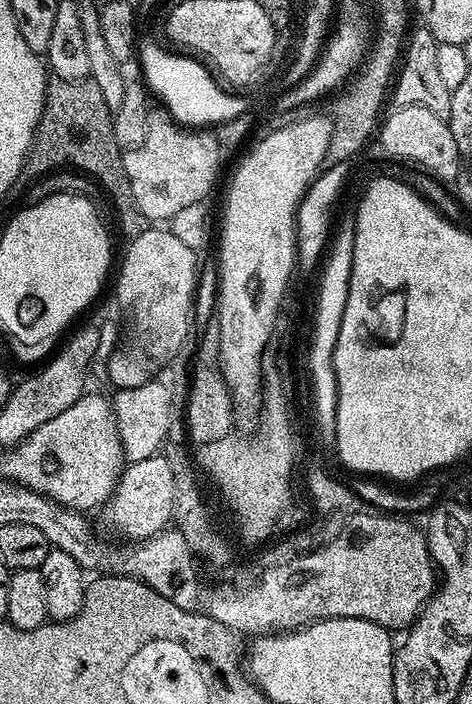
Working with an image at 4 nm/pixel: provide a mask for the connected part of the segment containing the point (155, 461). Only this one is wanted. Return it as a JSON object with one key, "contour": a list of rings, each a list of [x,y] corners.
{"contour":[[[157,454],[145,460],[131,461],[121,471],[116,489],[108,497],[107,505],[103,509],[104,516],[118,535],[128,539],[125,541],[148,540],[173,523],[175,490],[176,477],[164,455]]]}

